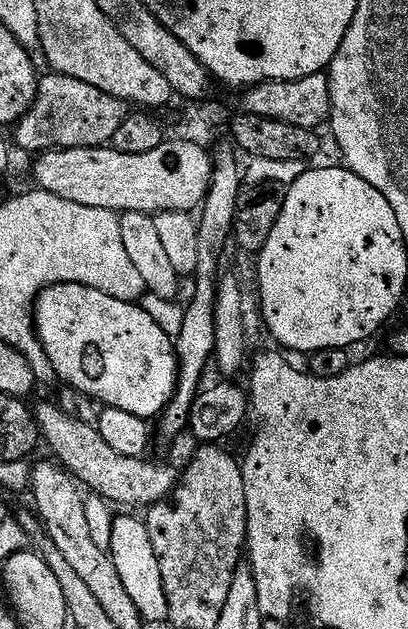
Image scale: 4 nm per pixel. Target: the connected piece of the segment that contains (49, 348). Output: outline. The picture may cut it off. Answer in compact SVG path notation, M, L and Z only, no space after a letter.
M79 283L52 285L43 290L33 306L33 324L37 338L51 359L58 378L73 389L102 401L105 407L131 412L144 419L157 419L165 412L177 389L177 350L174 338L168 337L140 304L115 299Z

